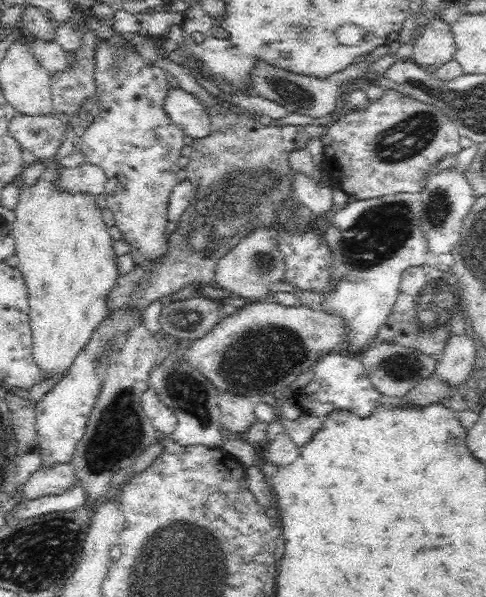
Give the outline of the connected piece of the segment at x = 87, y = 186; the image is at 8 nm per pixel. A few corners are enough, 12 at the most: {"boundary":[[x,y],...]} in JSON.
{"boundary":[[84,162],[78,169],[60,170],[60,184],[68,191],[101,196],[106,171]]}

